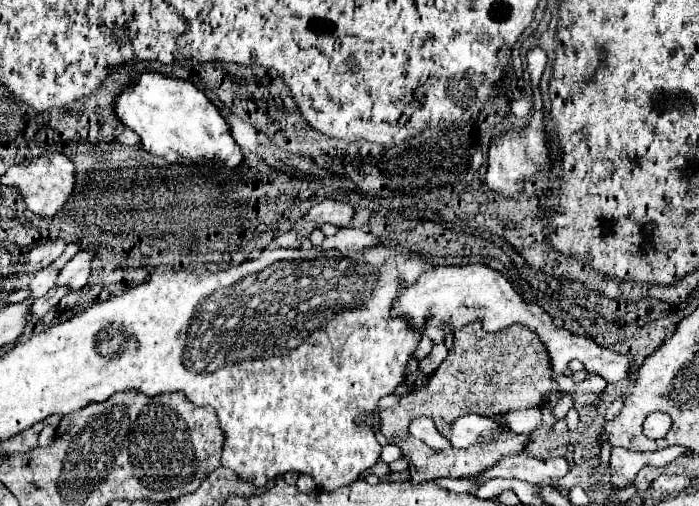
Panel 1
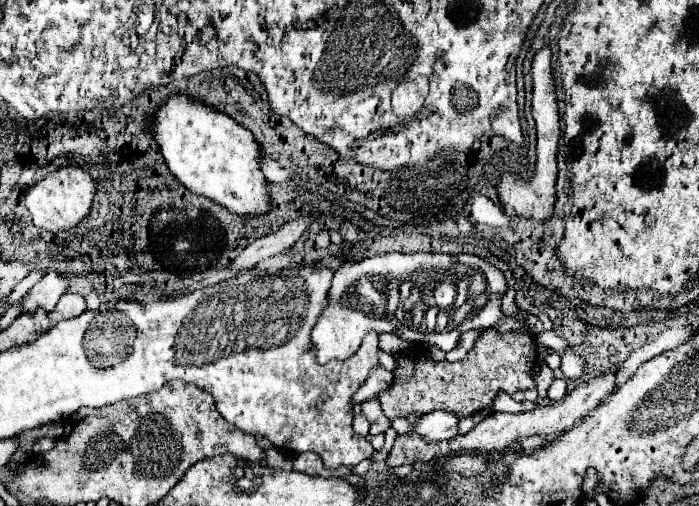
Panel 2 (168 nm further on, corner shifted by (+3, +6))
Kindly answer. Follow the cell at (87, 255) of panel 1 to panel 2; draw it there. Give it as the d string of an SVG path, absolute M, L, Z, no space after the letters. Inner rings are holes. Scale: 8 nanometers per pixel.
M48 272L22 300L20 306L20 314L34 314L36 310L44 310L44 312L52 312L56 302L60 300L60 296L66 292L68 286L68 278L56 274L56 272Z

